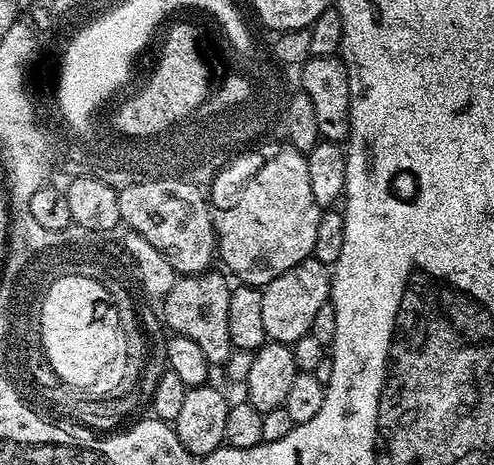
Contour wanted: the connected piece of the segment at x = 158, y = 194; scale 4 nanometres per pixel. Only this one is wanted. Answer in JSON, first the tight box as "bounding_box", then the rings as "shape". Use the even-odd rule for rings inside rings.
{"bounding_box":[119,180,216,274],"shape":[[[171,180],[138,183],[120,189],[119,219],[130,232],[142,235],[149,243],[153,243],[153,247],[157,247],[157,251],[169,259],[169,267],[173,267],[176,274],[206,273],[212,268],[211,260],[216,260],[215,224],[211,222],[211,206],[198,184]]]}

